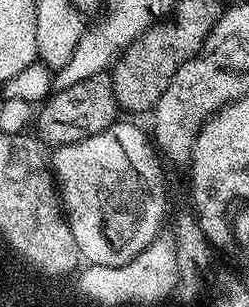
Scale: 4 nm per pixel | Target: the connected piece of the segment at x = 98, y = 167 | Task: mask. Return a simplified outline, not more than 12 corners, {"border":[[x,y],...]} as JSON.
{"border":[[133,124],[54,147],[86,265],[119,267],[167,220],[158,153]]}

